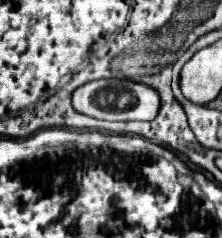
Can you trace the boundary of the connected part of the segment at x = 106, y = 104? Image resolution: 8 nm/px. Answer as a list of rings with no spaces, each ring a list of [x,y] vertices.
[[[99,79],[81,85],[73,95],[73,105],[79,113],[107,121],[153,121],[161,109],[157,91],[149,85],[129,79]]]

